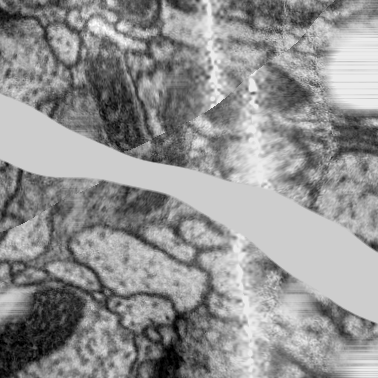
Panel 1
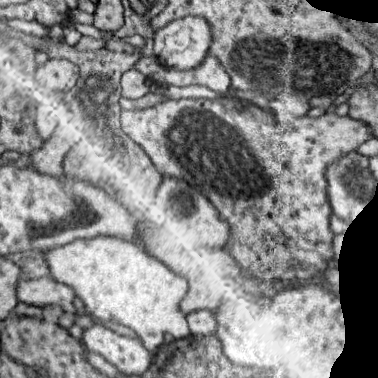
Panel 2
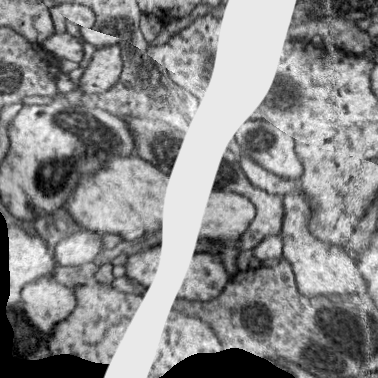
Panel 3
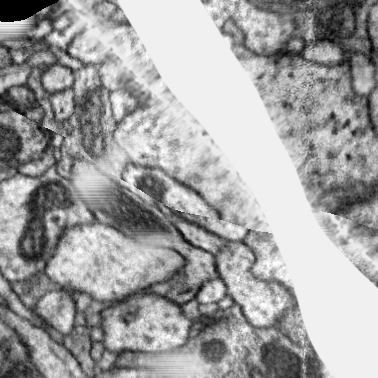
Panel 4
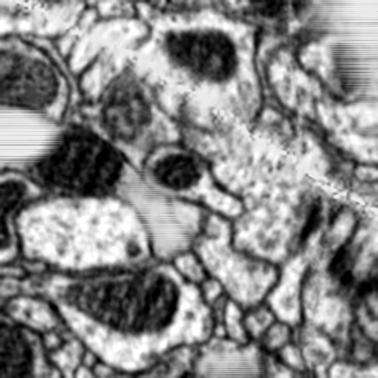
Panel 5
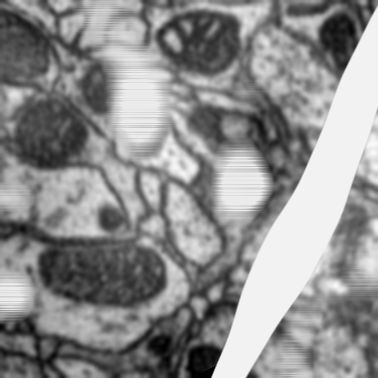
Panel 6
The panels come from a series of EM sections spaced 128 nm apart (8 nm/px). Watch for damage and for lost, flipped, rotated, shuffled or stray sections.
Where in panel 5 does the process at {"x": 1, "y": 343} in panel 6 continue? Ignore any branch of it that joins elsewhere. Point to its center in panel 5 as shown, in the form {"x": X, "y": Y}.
{"x": 67, "y": 359}

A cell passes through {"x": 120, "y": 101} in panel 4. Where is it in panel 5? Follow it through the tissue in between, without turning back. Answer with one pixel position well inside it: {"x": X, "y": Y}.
{"x": 197, "y": 110}

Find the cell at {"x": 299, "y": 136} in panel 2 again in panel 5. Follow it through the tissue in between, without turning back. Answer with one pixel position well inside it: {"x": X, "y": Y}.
{"x": 293, "y": 187}

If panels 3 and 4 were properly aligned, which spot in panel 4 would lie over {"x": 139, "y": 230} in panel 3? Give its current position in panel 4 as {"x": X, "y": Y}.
{"x": 122, "y": 294}

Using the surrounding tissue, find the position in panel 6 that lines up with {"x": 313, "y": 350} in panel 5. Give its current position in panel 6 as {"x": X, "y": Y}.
{"x": 322, "y": 341}

